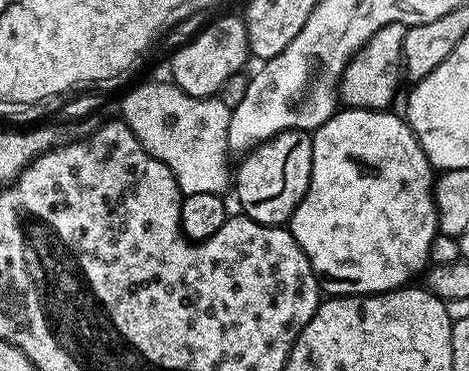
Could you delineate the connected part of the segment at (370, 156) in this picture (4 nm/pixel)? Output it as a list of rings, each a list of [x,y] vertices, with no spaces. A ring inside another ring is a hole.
[[[340,108],[312,134],[310,184],[294,208],[290,229],[306,252],[325,295],[399,290],[419,279],[430,265],[432,245],[440,229],[432,195],[434,167],[407,121],[392,113]]]

